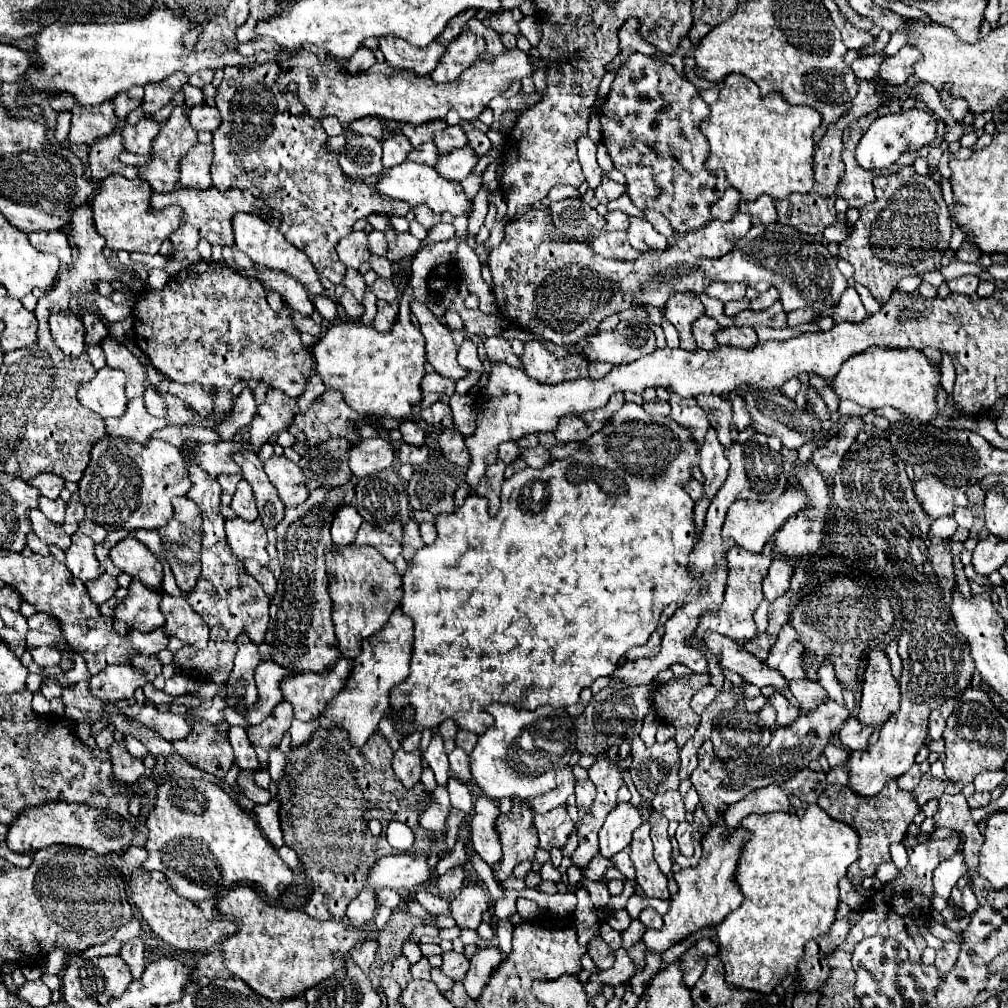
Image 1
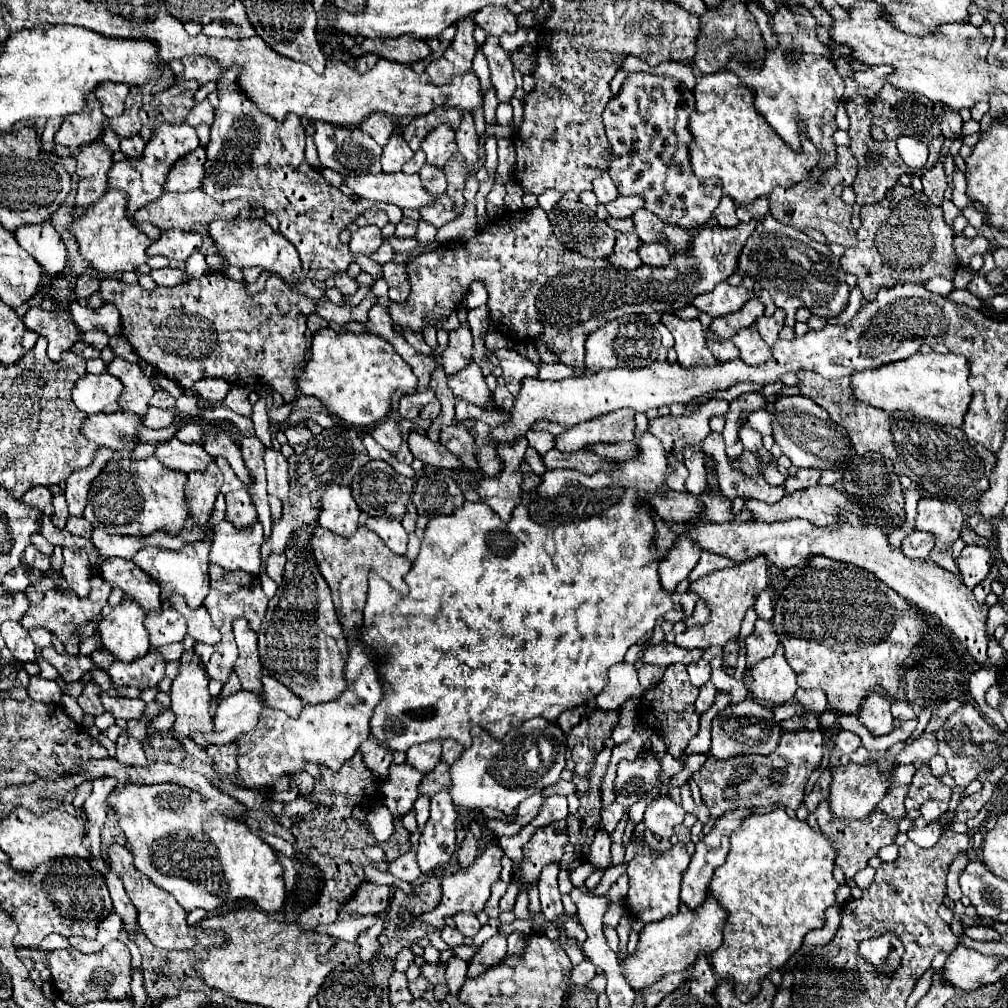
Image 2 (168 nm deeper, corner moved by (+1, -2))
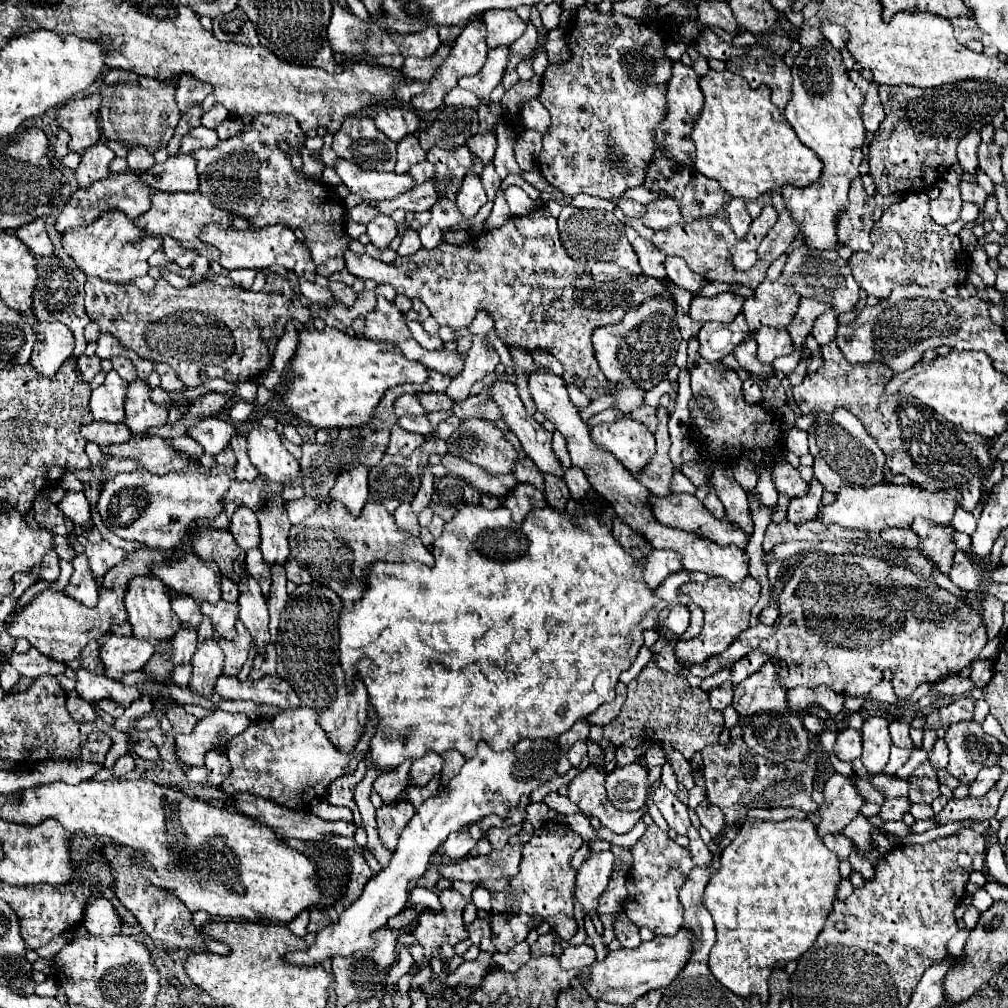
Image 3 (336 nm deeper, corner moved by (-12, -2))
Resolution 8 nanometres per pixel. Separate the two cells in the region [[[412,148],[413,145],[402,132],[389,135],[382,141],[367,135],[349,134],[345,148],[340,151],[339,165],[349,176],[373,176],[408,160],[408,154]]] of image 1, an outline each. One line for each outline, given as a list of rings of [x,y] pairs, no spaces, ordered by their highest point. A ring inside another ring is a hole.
[[[402,132],[389,135],[385,140],[382,140],[382,164],[384,171],[408,160],[408,154],[412,148],[413,145]]]
[[[349,134],[346,146],[340,151],[339,165],[349,176],[373,176],[383,173],[382,141],[367,135]]]

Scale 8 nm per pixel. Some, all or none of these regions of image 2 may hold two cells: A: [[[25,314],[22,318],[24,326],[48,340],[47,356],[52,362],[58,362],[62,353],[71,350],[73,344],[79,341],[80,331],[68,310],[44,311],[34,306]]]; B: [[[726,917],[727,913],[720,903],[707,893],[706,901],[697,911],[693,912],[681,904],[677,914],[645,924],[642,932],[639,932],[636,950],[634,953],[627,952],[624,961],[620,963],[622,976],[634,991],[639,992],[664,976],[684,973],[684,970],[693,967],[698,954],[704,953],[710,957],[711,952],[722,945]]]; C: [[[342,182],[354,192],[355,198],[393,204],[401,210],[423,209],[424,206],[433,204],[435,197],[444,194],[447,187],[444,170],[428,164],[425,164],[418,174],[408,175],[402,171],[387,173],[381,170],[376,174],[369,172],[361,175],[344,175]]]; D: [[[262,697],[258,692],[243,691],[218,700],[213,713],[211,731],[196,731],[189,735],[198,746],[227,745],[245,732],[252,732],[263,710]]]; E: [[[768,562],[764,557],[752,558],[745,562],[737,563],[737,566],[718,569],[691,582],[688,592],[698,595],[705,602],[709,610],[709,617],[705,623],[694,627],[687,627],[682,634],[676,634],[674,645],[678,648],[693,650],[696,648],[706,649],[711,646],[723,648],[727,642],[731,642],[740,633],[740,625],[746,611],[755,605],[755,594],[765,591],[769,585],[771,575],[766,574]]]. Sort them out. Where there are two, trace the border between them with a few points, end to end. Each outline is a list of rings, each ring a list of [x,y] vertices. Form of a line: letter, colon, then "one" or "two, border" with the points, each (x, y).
A: one
B: one
C: two, border (418, 174), (423, 187), (435, 196)
D: one
E: one

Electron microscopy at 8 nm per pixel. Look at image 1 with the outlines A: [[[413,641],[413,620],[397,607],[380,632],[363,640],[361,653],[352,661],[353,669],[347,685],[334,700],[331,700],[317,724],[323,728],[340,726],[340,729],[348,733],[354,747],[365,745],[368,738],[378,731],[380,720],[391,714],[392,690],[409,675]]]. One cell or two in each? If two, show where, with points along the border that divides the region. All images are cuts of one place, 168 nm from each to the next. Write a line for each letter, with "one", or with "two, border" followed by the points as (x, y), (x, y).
A: one

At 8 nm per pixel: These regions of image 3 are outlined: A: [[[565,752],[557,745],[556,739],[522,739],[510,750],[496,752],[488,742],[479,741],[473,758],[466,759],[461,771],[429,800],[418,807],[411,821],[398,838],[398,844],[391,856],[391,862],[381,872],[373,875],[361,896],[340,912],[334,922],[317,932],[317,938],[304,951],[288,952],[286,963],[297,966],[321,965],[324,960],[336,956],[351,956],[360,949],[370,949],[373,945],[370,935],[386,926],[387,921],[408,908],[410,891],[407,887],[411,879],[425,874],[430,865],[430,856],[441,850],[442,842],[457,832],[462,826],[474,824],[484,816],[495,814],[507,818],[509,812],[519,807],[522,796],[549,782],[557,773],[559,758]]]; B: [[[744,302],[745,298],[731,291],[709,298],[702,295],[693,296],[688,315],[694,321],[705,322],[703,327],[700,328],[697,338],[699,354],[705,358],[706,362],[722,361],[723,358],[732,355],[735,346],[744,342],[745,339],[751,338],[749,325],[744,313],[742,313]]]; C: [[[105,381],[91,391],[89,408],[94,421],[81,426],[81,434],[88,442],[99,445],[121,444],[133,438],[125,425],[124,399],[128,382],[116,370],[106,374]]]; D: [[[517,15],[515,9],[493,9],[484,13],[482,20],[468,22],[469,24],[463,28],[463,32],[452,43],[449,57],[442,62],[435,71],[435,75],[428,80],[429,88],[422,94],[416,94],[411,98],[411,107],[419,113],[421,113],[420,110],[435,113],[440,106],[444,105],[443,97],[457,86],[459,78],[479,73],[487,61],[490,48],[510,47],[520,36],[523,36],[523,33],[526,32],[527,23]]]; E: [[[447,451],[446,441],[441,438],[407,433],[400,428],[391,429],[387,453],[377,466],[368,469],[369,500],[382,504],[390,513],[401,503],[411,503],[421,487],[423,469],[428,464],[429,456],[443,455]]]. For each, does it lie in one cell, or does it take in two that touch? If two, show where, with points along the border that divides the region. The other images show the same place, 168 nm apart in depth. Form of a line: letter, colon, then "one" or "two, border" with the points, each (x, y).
A: one
B: two, border (741, 313), (726, 323), (713, 320), (705, 323)
C: two, border (94, 421), (109, 421), (123, 421)
D: two, border (482, 20), (485, 24), (485, 42), (489, 48)
E: two, border (427, 436), (424, 443), (410, 455), (387, 453)

